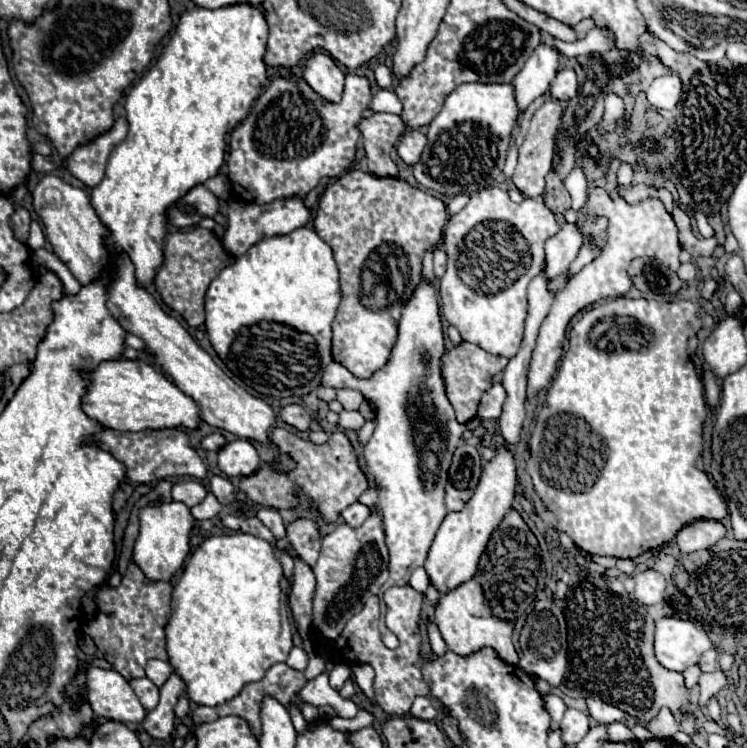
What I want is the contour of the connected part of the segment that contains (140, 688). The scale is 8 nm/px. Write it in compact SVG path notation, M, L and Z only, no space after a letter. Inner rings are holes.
M148 678L130 680L130 686L132 686L132 690L136 692L136 696L140 698L142 706L144 706L146 710L152 710L152 708L158 704L158 700L160 700L160 690L158 690L158 686L154 686L154 682L150 682Z

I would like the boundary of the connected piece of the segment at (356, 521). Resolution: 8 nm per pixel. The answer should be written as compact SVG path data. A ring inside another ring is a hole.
M354 502L352 506L348 506L344 512L342 512L342 518L346 524L350 526L362 526L364 524L364 518L368 518L370 514L370 508L360 504L360 502Z

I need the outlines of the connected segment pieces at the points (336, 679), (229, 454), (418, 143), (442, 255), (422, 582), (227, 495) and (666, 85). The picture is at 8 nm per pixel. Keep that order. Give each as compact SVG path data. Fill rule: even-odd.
M336 664L334 670L330 672L330 686L332 688L342 688L346 678L350 678L350 676L352 676L352 672L350 672L350 668L346 664Z
M232 440L218 452L218 468L226 476L250 476L258 470L258 452L250 440Z
M408 130L404 132L404 136L400 138L400 144L398 144L398 156L406 162L406 164L416 164L420 160L420 154L426 146L428 138L424 132L420 130Z
M438 248L434 252L434 274L438 278L442 278L444 276L444 270L446 270L446 252L442 248Z
M420 566L420 568L416 568L414 572L412 572L412 576L410 576L410 586L414 588L414 590L418 590L418 592L426 592L426 588L428 588L428 574L426 574L426 570Z
M212 476L210 478L210 492L222 502L222 504L230 504L234 502L234 486L230 484L228 478L222 476Z
M674 74L656 78L646 90L648 102L660 110L674 110L680 96L682 96L682 84L680 78Z

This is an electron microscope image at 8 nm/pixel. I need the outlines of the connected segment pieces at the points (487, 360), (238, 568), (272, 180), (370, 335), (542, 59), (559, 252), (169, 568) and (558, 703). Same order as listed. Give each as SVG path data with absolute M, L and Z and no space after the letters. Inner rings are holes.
M464 342L462 346L452 348L444 354L444 358L442 358L442 376L444 376L444 382L446 382L448 400L452 402L454 410L456 410L458 422L466 424L476 416L476 408L478 408L482 392L492 386L494 376L504 370L506 362L508 362L506 358L500 358L496 354L488 354L486 350L482 350L480 346L470 344L470 342Z
M222 534L222 536L210 536L206 538L194 552L192 556L188 558L188 564L186 568L182 570L180 574L180 580L176 582L174 586L174 592L172 592L172 602L170 602L170 618L166 622L166 654L168 654L168 662L172 664L174 672L184 680L186 684L186 694L192 702L196 704L202 704L202 706L216 706L216 704L222 704L230 698L234 698L246 684L250 682L258 682L264 678L266 670L278 662L284 662L288 658L288 652L290 648L294 646L292 644L292 624L290 624L290 616L288 616L288 588L290 584L284 580L284 574L282 574L282 566L280 562L274 558L274 552L272 552L272 546L268 542L264 542L262 538L258 536L252 536L252 534Z
M348 74L346 86L342 94L342 102L334 104L326 98L320 98L302 78L274 78L268 88L254 102L252 112L246 116L242 124L238 124L230 134L230 154L228 154L228 178L234 186L234 192L244 202L268 204L276 198L286 196L306 196L324 176L340 176L350 168L356 156L356 144L360 138L358 124L362 120L362 112L370 106L372 92L370 80L366 76Z
M350 170L326 188L314 218L316 232L332 248L340 270L342 300L332 322L332 356L346 366L354 376L368 378L380 370L390 356L398 334L398 318L404 302L412 296L420 282L422 258L428 248L434 248L448 222L446 204L398 178L376 178L374 174Z
M542 42L536 46L524 68L520 70L520 74L516 74L512 82L516 88L516 102L520 110L526 110L528 104L534 102L534 98L548 92L550 82L558 72L558 60L560 54L554 46Z
M560 222L560 230L548 238L546 242L546 276L554 278L562 274L570 262L578 256L580 246L584 244L582 232L578 232L578 224L574 222Z
M148 502L140 514L140 534L134 544L134 562L142 568L142 572L152 580L170 580L182 568L188 552L190 552L190 532L196 524L196 518L190 514L190 508L184 502Z
M546 694L546 696L542 696L542 700L544 700L546 710L550 712L550 718L552 718L552 722L550 722L550 732L554 732L554 730L560 726L560 720L562 720L562 714L564 714L564 710L566 710L566 704L564 704L562 698L556 696L556 694Z

